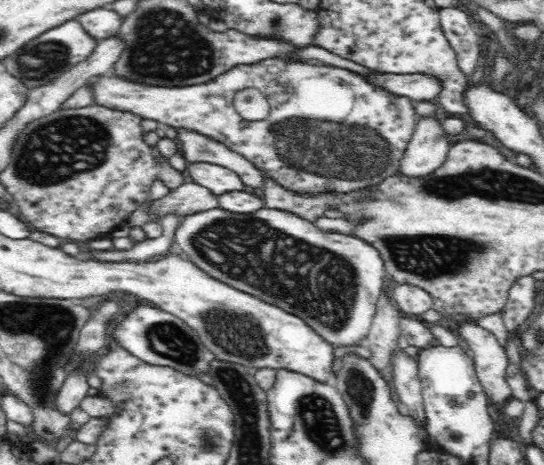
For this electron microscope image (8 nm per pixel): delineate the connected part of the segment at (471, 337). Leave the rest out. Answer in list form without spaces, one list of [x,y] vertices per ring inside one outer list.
[[[465,323],[457,331],[462,340],[470,346],[474,370],[486,397],[495,406],[503,406],[512,398],[512,390],[506,379],[506,350],[491,332],[478,325]]]

